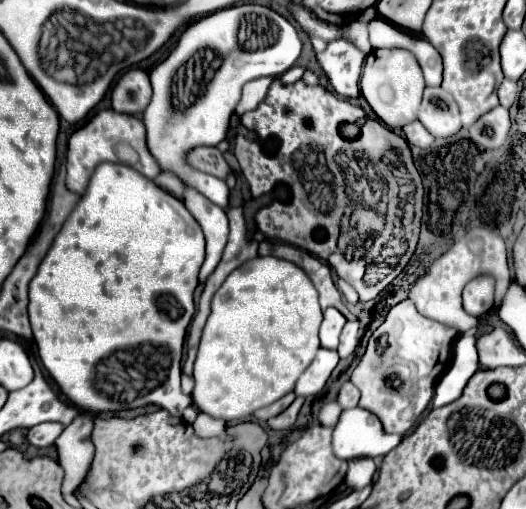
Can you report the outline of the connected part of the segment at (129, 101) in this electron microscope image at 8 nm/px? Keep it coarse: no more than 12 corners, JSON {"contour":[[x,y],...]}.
{"contour":[[127,70],[111,92],[115,112],[137,114],[151,100],[149,74]]}

